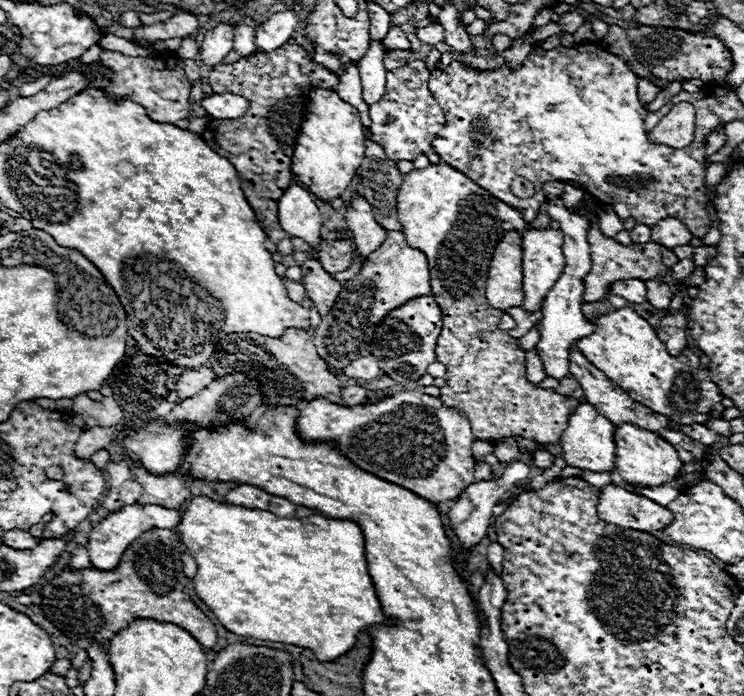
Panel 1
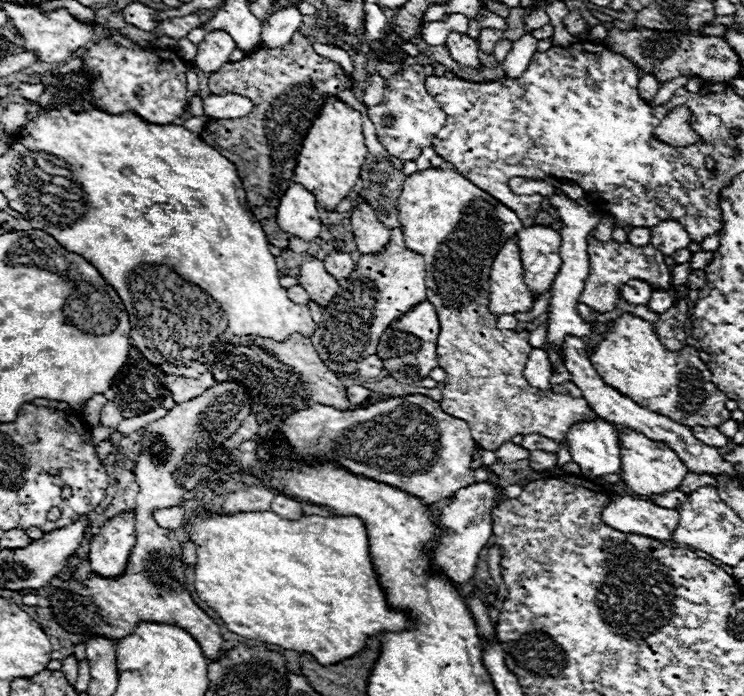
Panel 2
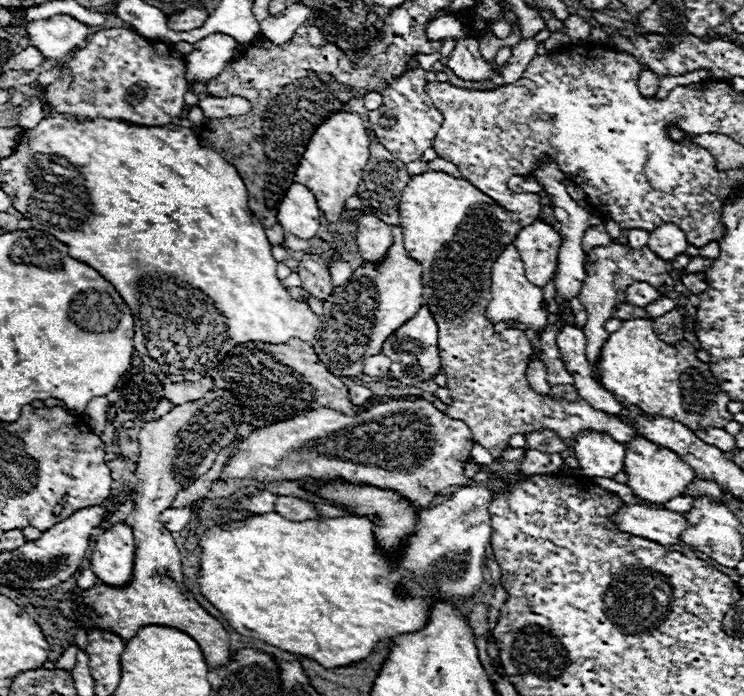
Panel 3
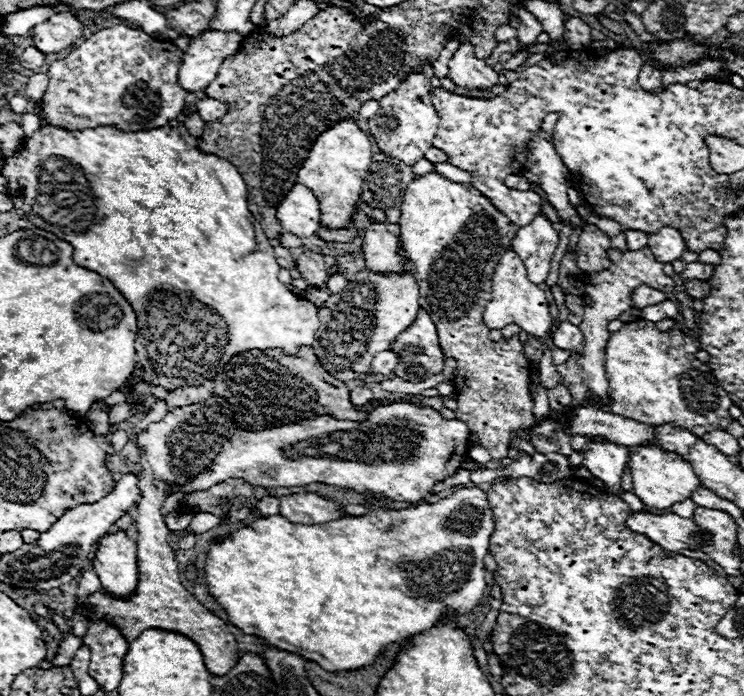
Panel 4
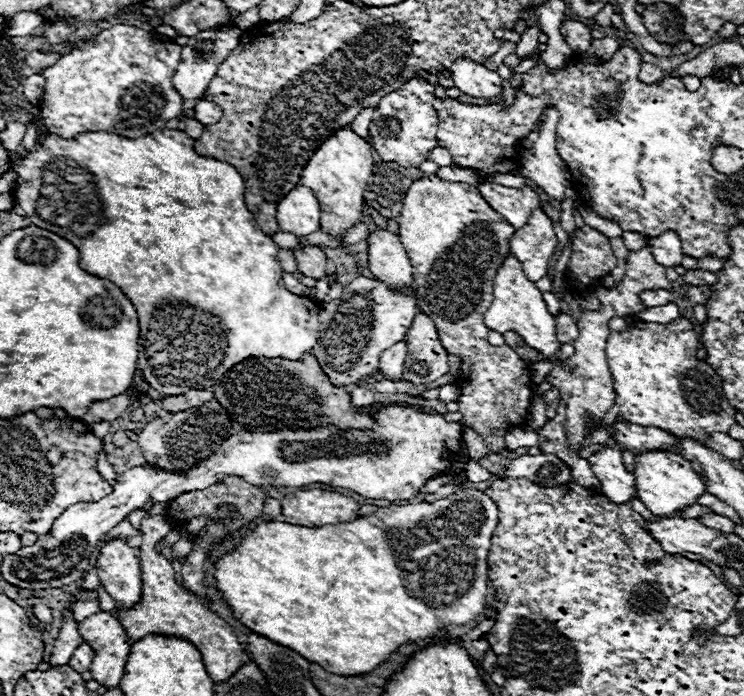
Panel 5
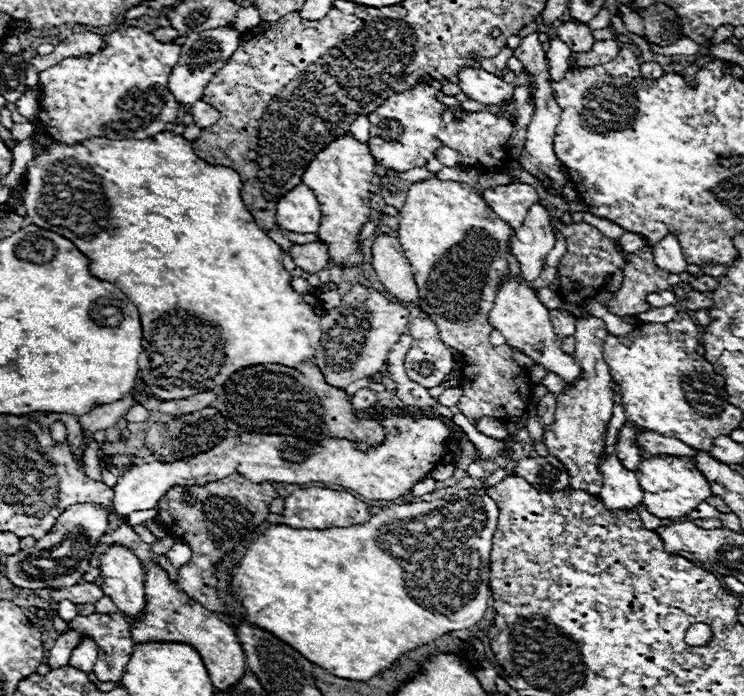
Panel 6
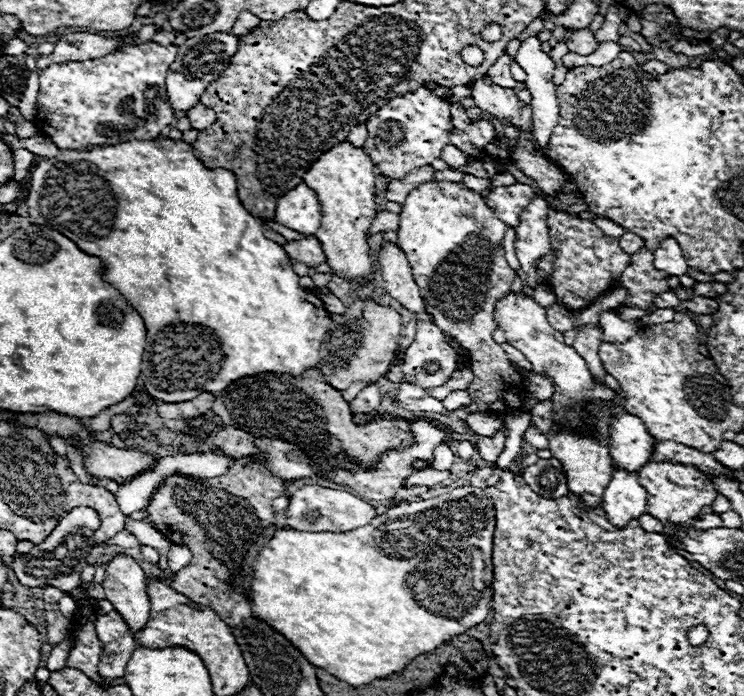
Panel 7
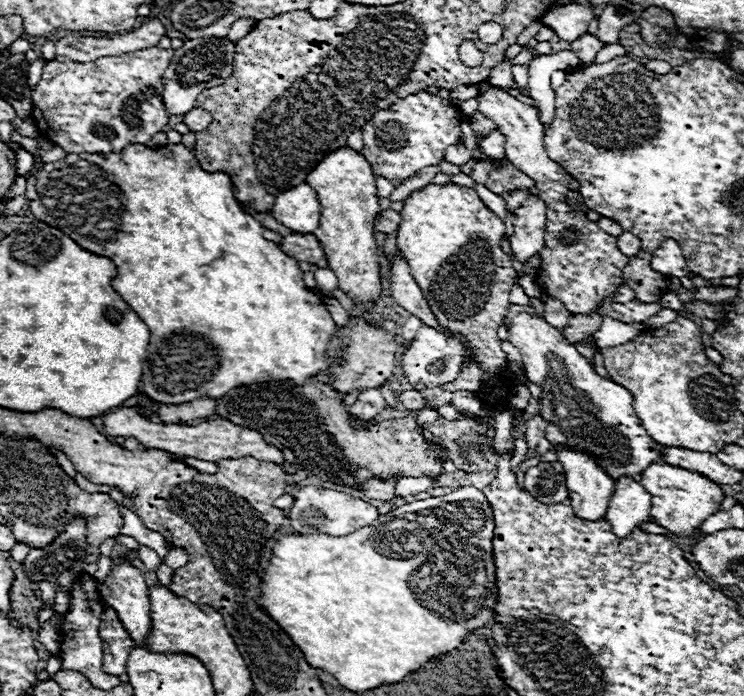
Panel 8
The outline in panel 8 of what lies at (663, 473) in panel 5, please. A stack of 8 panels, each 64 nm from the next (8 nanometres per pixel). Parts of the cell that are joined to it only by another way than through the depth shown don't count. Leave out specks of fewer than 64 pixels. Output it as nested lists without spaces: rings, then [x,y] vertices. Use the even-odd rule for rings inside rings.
[[[668,464],[648,466],[648,470],[644,470],[640,478],[640,484],[650,494],[654,522],[674,534],[684,534],[684,536],[698,532],[700,522],[706,520],[710,514],[716,514],[720,500],[724,498],[724,492],[716,482],[704,478],[702,474],[692,474],[690,470],[680,470],[678,466],[668,466]]]

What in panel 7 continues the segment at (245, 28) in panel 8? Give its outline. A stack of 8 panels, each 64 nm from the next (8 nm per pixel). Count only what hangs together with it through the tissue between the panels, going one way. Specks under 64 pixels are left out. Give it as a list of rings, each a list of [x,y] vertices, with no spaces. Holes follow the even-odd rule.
[[[244,12],[244,14],[238,16],[238,20],[236,20],[234,28],[232,28],[232,34],[236,34],[236,36],[244,36],[244,34],[248,34],[252,28],[256,28],[258,24],[260,24],[260,20],[256,18],[256,14],[252,14],[252,12]]]

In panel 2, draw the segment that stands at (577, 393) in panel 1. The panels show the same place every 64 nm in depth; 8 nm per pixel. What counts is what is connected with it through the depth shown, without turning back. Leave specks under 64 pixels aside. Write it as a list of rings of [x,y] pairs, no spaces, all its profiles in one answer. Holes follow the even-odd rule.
[[[564,382],[564,384],[556,384],[556,386],[552,386],[552,390],[554,392],[558,392],[558,394],[568,394],[568,396],[572,396],[572,398],[580,398],[582,396],[582,392],[580,392],[580,388],[574,384],[574,382]]]

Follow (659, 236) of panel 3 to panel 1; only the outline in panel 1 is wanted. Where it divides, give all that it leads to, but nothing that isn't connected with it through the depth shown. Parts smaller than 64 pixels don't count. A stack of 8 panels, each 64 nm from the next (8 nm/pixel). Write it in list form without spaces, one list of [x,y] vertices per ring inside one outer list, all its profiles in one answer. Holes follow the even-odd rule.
[[[664,218],[656,226],[652,226],[652,242],[660,242],[664,248],[676,248],[690,244],[692,234],[690,230],[676,218]]]

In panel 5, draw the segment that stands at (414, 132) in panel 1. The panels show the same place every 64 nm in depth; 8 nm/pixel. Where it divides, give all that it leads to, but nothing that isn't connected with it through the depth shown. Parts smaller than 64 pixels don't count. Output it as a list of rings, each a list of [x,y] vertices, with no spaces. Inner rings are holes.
[[[412,78],[400,90],[384,96],[372,116],[370,142],[384,162],[398,162],[404,168],[418,166],[428,158],[428,150],[438,146],[438,114],[432,108],[434,86],[424,78]]]

